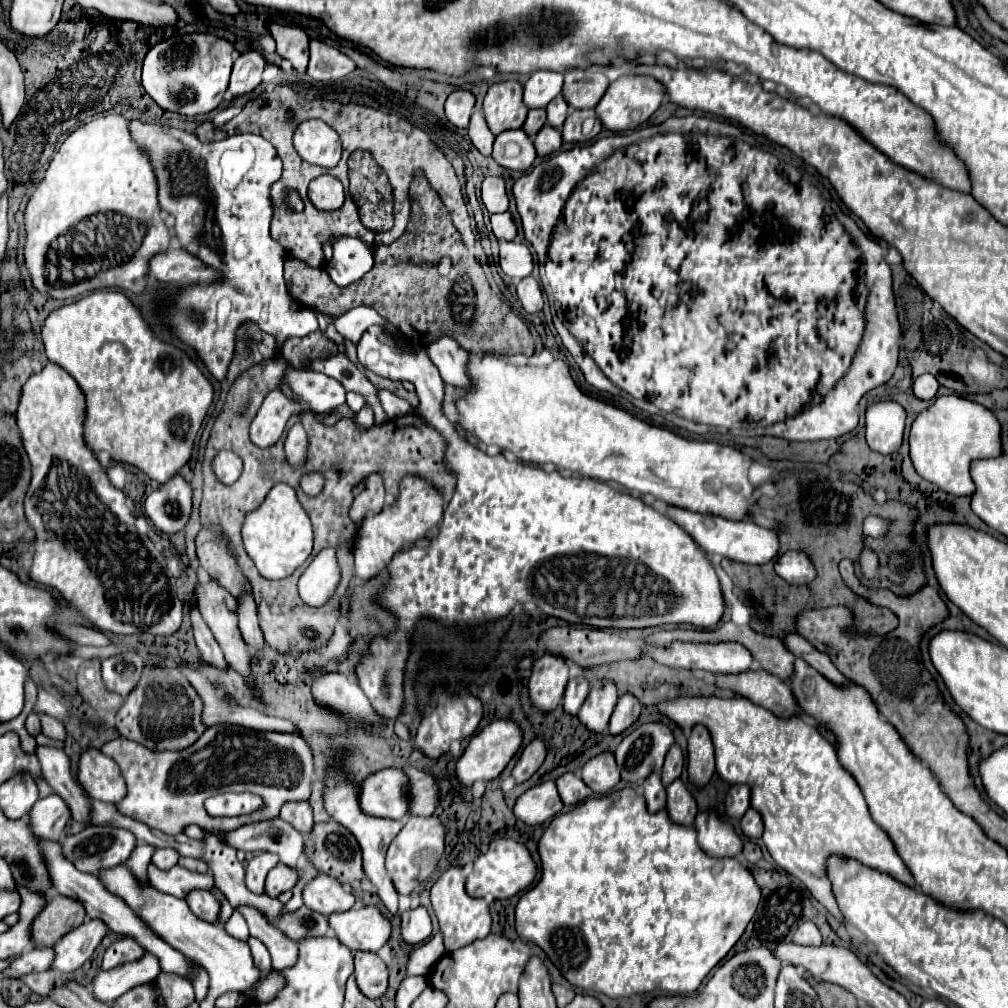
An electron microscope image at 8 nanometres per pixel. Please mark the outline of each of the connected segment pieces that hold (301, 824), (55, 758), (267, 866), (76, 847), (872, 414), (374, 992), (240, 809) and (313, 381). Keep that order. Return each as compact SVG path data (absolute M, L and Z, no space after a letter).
M287 802L281 808L281 818L305 836L313 830L313 824L315 824L309 802Z
M37 746L37 758L41 762L43 778L45 782L59 794L75 822L89 824L91 816L91 800L77 782L77 778L71 774L71 760L63 750Z
M261 852L251 858L251 862L245 866L247 872L247 888L255 894L263 894L263 884L267 878L267 872L279 864L279 856L271 852Z
M87 826L85 830L71 834L71 836L63 836L63 840L59 840L61 844L61 854L81 872L89 872L89 874L97 874L101 868L113 868L123 864L123 860L127 860L127 856L131 854L131 850L135 848L137 840L135 836L131 836L131 832L123 830L123 828L111 828L111 826Z
M877 402L867 408L867 444L879 454L893 454L903 442L905 410L897 402Z
M373 952L355 954L355 982L367 998L381 998L387 990L387 966Z
M241 792L241 794L217 794L205 800L205 808L211 816L241 816L241 814L251 814L259 808L263 808L263 798L255 796L251 792Z
M289 362L287 364L288 370L283 382L299 397L295 414L321 414L345 404L346 390L340 382L323 373L304 372Z

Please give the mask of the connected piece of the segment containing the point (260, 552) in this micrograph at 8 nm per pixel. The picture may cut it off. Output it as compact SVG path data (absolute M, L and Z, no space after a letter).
M277 484L265 498L259 510L247 514L243 522L243 544L249 558L255 562L261 576L281 580L293 574L313 550L313 530L307 512L299 504L295 490L287 484Z

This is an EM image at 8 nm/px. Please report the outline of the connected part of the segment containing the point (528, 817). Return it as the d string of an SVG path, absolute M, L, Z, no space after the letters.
M551 780L529 788L525 794L517 798L513 808L515 816L531 826L543 824L545 820L557 816L561 810L563 810L563 802L557 794L555 782Z

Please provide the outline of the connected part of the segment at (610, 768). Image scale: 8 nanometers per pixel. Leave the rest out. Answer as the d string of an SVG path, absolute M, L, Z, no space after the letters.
M601 752L583 766L583 782L597 794L607 794L619 782L619 766L613 752Z

